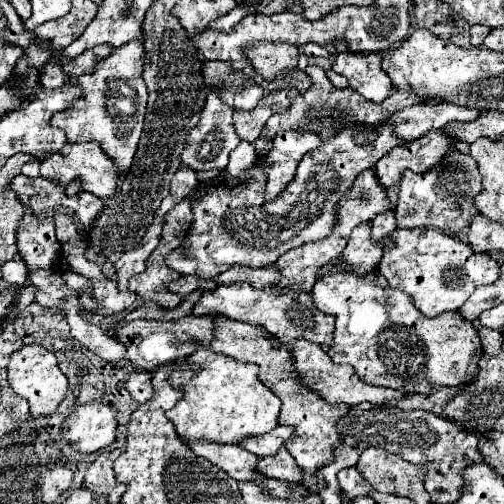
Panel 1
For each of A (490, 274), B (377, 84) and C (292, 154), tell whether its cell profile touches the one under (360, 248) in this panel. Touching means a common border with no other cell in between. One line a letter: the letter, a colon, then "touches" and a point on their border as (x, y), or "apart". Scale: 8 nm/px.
A: touches (380, 259)
B: apart
C: apart

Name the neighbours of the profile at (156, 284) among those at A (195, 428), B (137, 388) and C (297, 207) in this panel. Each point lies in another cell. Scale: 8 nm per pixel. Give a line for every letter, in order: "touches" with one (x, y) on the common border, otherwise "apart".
A: apart
B: apart
C: touches (171, 269)

